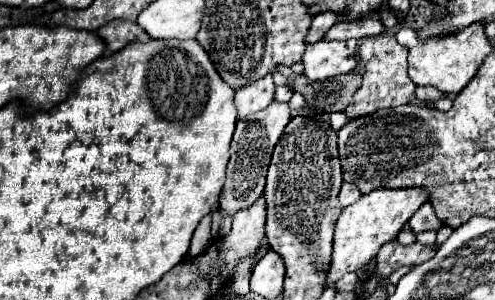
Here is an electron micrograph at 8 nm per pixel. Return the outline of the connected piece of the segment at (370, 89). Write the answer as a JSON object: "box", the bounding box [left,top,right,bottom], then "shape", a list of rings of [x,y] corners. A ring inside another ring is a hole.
{"box":[347,35,415,119],"shape":[[[379,35],[379,37],[365,37],[359,41],[359,57],[365,63],[363,73],[363,85],[353,95],[351,105],[347,107],[347,117],[355,119],[359,115],[375,113],[383,107],[399,107],[405,103],[411,103],[415,99],[415,83],[411,83],[407,75],[407,53],[405,47],[397,43],[393,35]]]}

